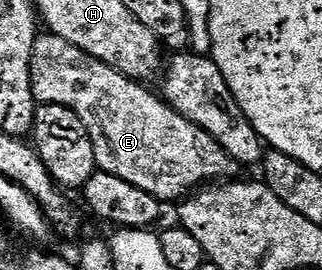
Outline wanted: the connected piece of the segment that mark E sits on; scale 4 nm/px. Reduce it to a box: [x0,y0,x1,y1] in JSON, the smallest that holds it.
[32,32,234,204]

